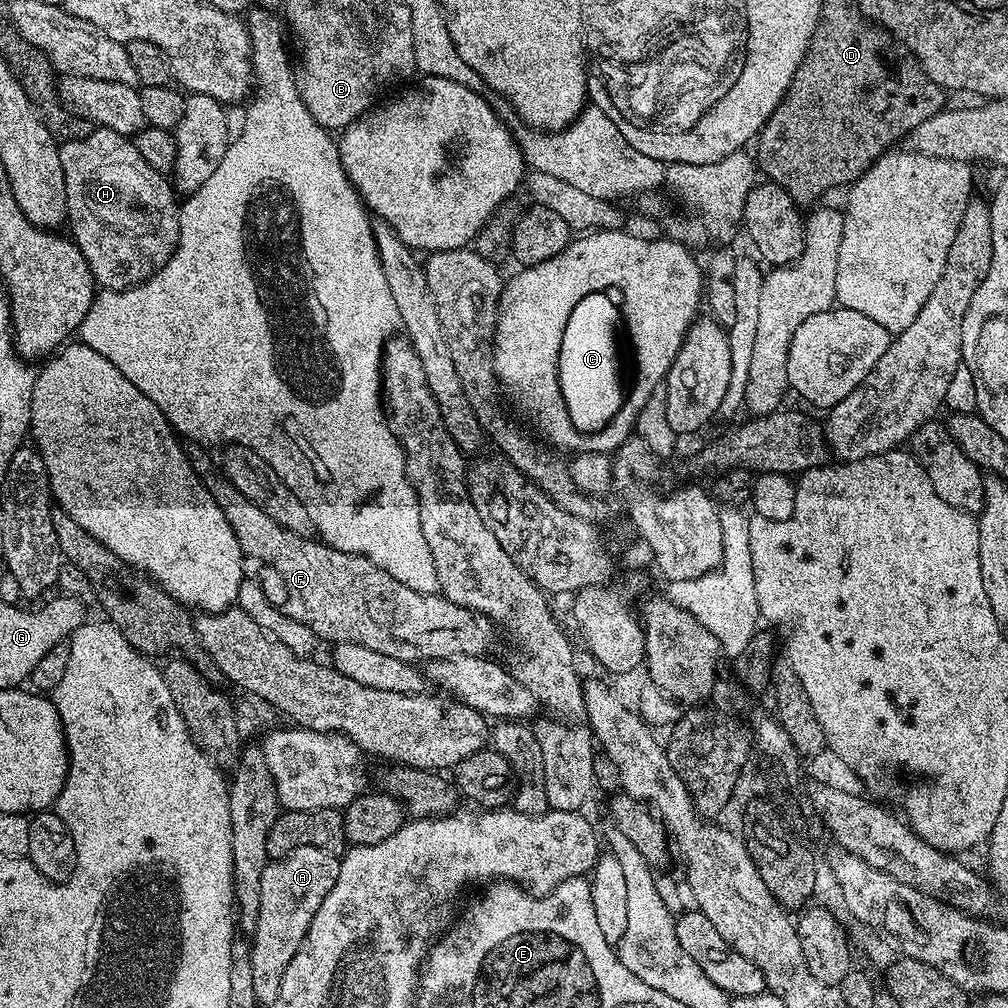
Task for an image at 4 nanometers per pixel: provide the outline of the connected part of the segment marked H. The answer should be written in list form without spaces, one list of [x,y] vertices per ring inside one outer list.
[[[93,127],[86,138],[63,141],[60,157],[62,174],[66,178],[66,228],[78,250],[82,250],[82,258],[86,258],[97,285],[120,292],[143,284],[171,258],[178,242],[180,209],[169,177],[149,166],[129,137],[109,128]]]

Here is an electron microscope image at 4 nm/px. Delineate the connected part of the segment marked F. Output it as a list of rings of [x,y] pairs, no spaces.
[[[193,447],[188,452],[188,460],[192,469],[199,474],[208,493],[218,502],[222,514],[226,514],[226,522],[230,522],[230,530],[234,530],[234,538],[238,538],[238,546],[242,550],[242,566],[245,580],[258,582],[262,594],[282,614],[294,618],[294,622],[302,622],[316,635],[317,641],[329,640],[329,645],[357,644],[370,650],[378,650],[381,654],[390,654],[390,658],[409,662],[427,662],[441,660],[451,656],[485,656],[489,655],[492,643],[498,636],[497,629],[486,616],[477,616],[468,608],[450,602],[445,596],[434,592],[410,590],[398,578],[386,574],[374,562],[356,552],[343,552],[337,548],[329,548],[327,544],[316,538],[298,536],[286,530],[286,526],[278,526],[274,518],[262,514],[250,498],[246,498],[229,482],[227,478],[212,473],[212,460],[205,449]]]

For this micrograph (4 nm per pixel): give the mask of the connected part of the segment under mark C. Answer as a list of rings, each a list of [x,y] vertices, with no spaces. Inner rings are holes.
[[[598,296],[588,297],[580,308],[573,312],[572,324],[568,324],[568,336],[564,337],[564,372],[568,372],[568,408],[563,415],[566,420],[572,423],[570,426],[571,434],[590,434],[600,436],[620,412],[624,412],[624,404],[632,400],[632,392],[636,392],[635,376],[638,370],[630,370],[634,366],[643,364],[641,355],[633,349],[628,353],[628,360],[616,352],[616,344],[620,344],[620,324],[616,324],[616,308],[612,304],[604,304],[604,298]]]

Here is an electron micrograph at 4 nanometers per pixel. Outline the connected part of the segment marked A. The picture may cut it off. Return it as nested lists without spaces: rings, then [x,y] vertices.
[[[302,846],[281,860],[269,860],[262,870],[262,895],[258,905],[258,926],[250,938],[254,994],[261,1005],[271,1006],[278,998],[286,966],[302,946],[322,898],[338,882],[340,860],[326,850]]]

